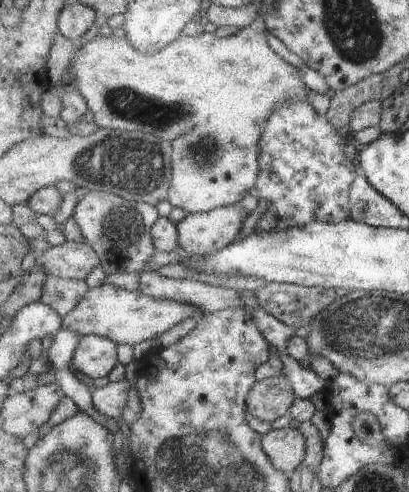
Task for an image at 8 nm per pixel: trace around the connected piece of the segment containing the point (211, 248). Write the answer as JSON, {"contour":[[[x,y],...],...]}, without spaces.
{"contour":[[[240,205],[223,206],[208,213],[188,214],[178,225],[181,248],[191,254],[213,254],[241,238],[243,222],[252,215]]]}

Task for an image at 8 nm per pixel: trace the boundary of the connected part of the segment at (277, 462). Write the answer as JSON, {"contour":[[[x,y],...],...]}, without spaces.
{"contour":[[[298,428],[271,429],[263,435],[262,445],[275,468],[286,474],[297,470],[306,461],[306,436]]]}

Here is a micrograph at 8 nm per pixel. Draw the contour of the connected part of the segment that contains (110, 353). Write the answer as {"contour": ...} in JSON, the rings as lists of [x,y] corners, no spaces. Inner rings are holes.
{"contour":[[[104,336],[82,337],[71,366],[88,381],[107,377],[120,362],[118,348],[114,340]]]}

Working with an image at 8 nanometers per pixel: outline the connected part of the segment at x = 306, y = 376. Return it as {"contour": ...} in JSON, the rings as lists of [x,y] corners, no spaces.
{"contour":[[[274,350],[275,354],[279,355],[279,358],[283,361],[283,372],[291,380],[291,384],[294,385],[295,396],[297,399],[310,399],[315,394],[321,394],[325,392],[325,386],[327,382],[321,380],[317,373],[312,368],[304,368],[299,365],[289,354],[281,354]]]}

